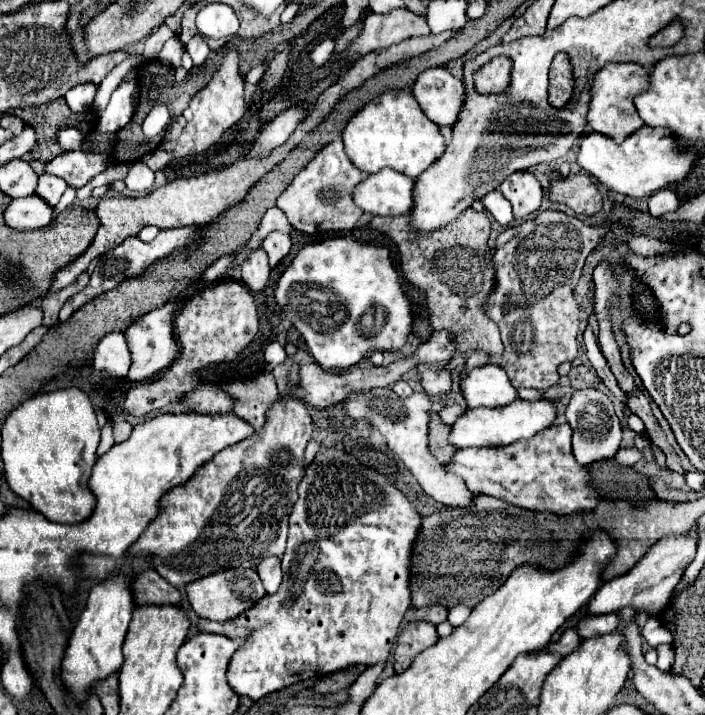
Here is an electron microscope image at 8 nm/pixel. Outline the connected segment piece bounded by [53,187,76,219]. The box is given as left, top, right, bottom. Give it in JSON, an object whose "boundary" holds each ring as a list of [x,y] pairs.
{"boundary":[[[68,187],[61,197],[59,203],[55,206],[54,217],[55,219],[60,212],[65,210],[67,207],[72,206],[76,200],[76,189]]]}

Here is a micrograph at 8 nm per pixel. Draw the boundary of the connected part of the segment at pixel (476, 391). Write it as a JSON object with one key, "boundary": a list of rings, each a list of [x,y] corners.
{"boundary":[[[484,364],[468,372],[460,380],[460,392],[468,408],[478,408],[478,406],[498,408],[518,398],[516,388],[510,384],[506,372],[496,364]]]}

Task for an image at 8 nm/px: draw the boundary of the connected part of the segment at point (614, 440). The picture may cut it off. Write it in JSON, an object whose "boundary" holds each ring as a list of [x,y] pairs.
{"boundary":[[[594,388],[576,390],[566,406],[566,420],[572,426],[572,450],[578,464],[590,466],[594,462],[610,460],[616,456],[622,440],[622,426],[608,394]]]}

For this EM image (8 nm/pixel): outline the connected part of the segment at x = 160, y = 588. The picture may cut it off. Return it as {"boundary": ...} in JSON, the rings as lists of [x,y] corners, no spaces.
{"boundary":[[[142,570],[132,578],[132,594],[136,604],[178,604],[180,592],[166,582],[156,570]]]}

